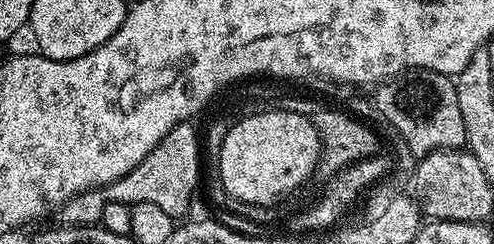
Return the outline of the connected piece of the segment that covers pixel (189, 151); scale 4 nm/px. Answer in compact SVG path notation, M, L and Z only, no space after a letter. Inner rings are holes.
M192 122L180 123L131 173L127 173L119 181L109 184L104 190L85 191L82 195L76 195L71 201L67 201L59 212L60 222L71 227L91 227L101 222L101 210L109 201L140 201L146 199L151 205L159 205L163 213L180 217L189 207L193 199L193 190L197 187L197 178L201 175L201 149L202 140L199 131L193 128Z

